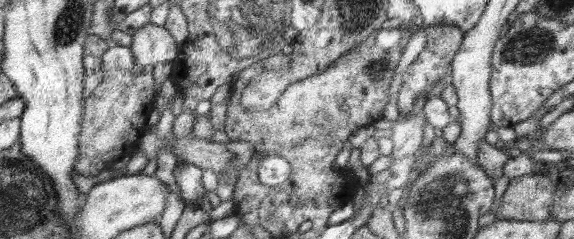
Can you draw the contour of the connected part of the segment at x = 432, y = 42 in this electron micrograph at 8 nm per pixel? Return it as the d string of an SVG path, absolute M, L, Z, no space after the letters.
M434 24L426 26L426 47L419 54L418 59L407 67L403 75L402 86L395 97L399 116L414 112L417 107L415 101L427 85L434 81L440 83L440 81L450 80L453 71L453 59L457 55L458 48L464 43L464 35L465 31L455 25Z

